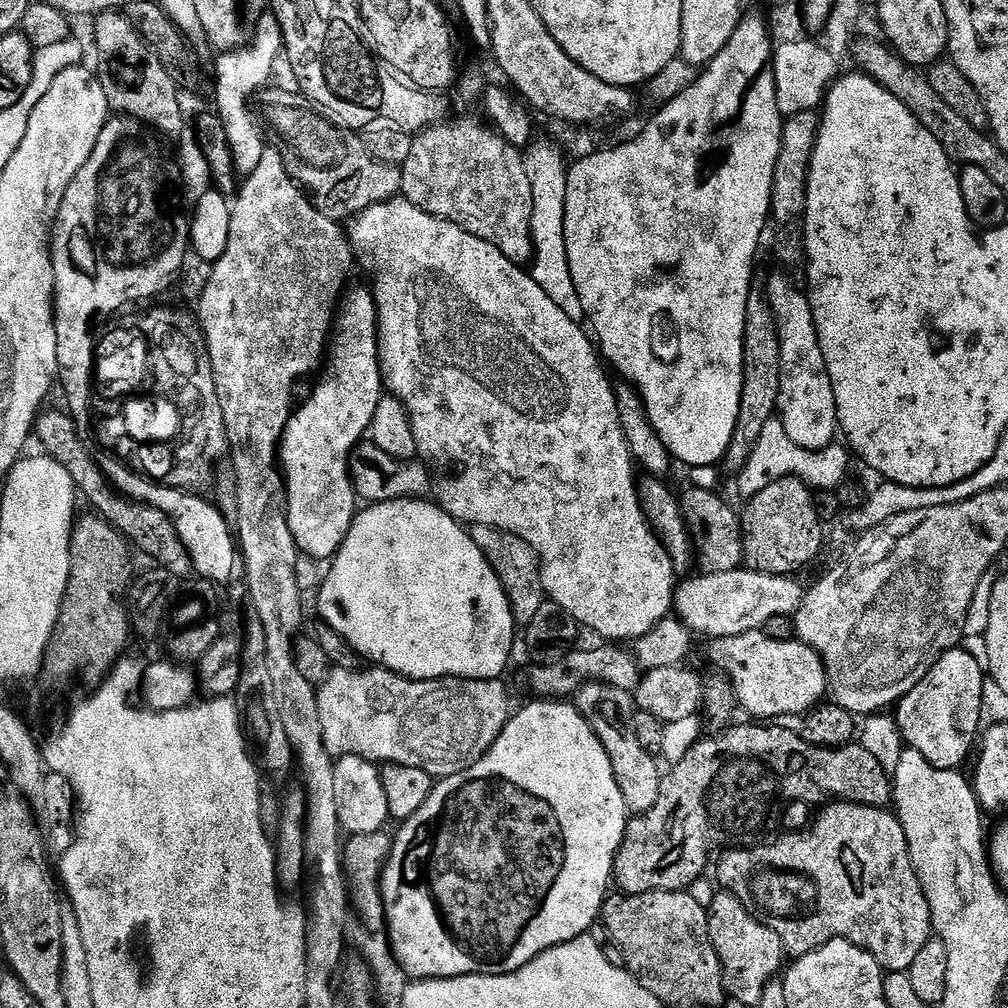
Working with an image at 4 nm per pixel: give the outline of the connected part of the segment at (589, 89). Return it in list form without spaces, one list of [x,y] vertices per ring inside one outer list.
[[[539,13],[532,16],[532,28],[524,28],[524,32],[492,32],[491,47],[496,48],[496,56],[505,74],[512,79],[511,87],[533,109],[541,108],[546,115],[565,120],[568,126],[596,124],[611,116],[624,116],[632,108],[633,93],[602,82],[581,64],[575,64],[565,54],[564,47],[552,37]]]

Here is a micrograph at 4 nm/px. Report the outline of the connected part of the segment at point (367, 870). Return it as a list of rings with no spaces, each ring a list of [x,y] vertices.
[[[353,833],[349,835],[346,848],[344,847],[344,860],[347,864],[347,873],[350,875],[352,900],[355,909],[362,912],[363,918],[369,922],[368,930],[373,934],[365,946],[364,944],[362,946],[364,958],[371,969],[379,995],[381,997],[383,995],[394,1004],[400,1004],[407,992],[410,980],[392,952],[387,933],[381,929],[381,923],[384,921],[384,908],[380,892],[380,874],[383,867],[382,863],[386,860],[388,853],[387,841],[384,842],[382,837],[383,835],[380,834]]]

